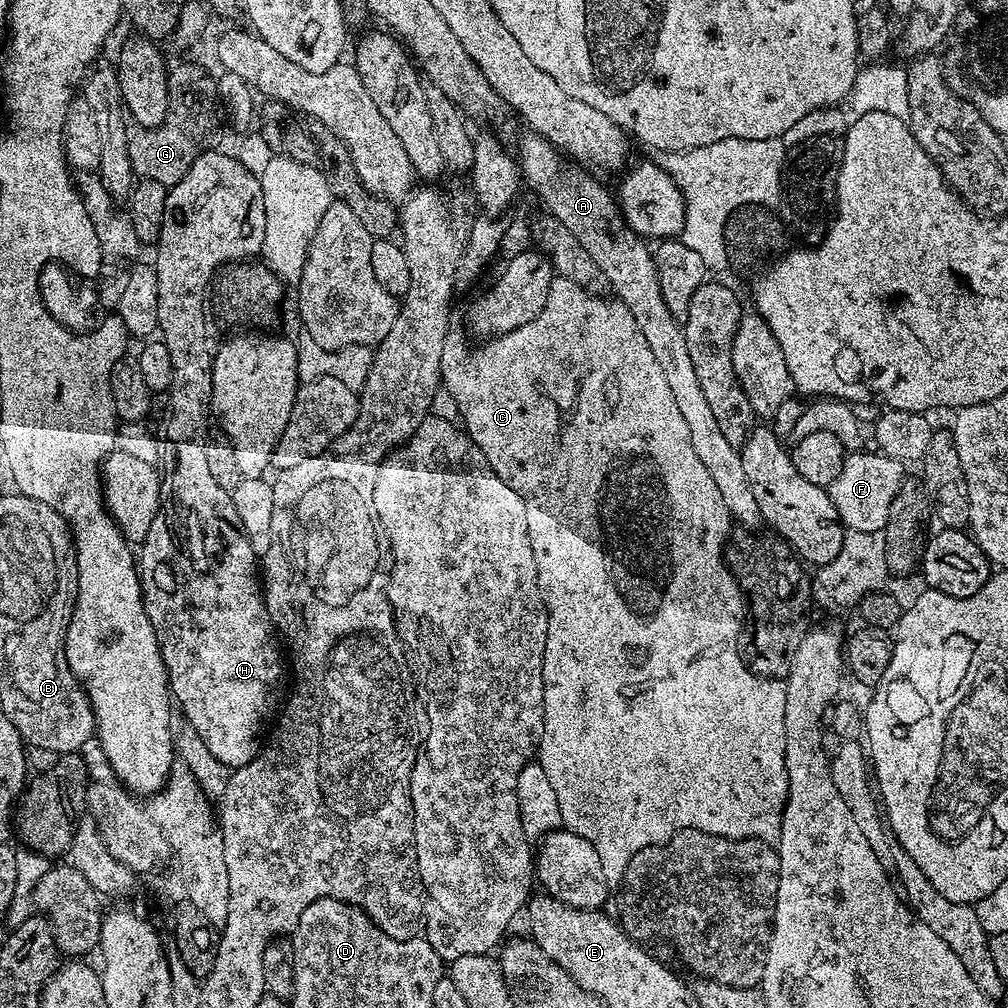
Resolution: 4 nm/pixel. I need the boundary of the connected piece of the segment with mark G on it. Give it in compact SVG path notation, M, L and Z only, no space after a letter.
M192 64L182 65L180 72L180 108L176 108L176 106L169 107L166 118L156 128L141 128L139 126L130 126L126 130L126 150L130 150L130 162L132 163L132 171L141 180L153 180L154 182L162 182L163 184L169 186L176 184L179 180L181 180L181 178L184 177L186 170L190 170L190 166L194 162L194 158L198 158L201 152L205 151L207 144L204 143L206 143L207 140L211 138L212 131L214 131L215 128L220 124L219 118L216 117L216 108L218 112L218 105L220 104L220 92L218 89L216 89L217 77L215 75L211 76L211 74L208 73L204 68L195 68L195 66Z

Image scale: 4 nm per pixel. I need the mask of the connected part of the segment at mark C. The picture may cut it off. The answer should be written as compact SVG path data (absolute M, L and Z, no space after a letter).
M563 278L553 279L550 286L550 294L546 294L546 306L542 306L542 314L506 334L489 339L481 348L471 352L464 336L457 330L449 331L448 337L442 346L442 362L440 363L440 379L442 387L453 395L460 411L459 419L462 421L463 431L467 432L469 440L476 445L478 450L490 462L494 474L502 478L522 498L526 506L526 530L530 534L530 546L534 550L534 566L538 570L538 590L548 611L548 633L546 634L546 650L542 662L542 682L544 683L544 729L540 732L540 743L538 745L538 763L542 770L546 770L546 779L558 797L558 810L562 810L562 825L567 831L586 838L598 850L598 862L602 862L602 870L610 882L619 882L624 877L624 871L632 856L638 854L643 848L649 848L652 844L665 844L675 832L683 828L697 828L711 836L725 836L730 840L762 840L776 842L780 839L780 819L784 813L784 803L788 797L788 775L784 769L784 711L786 710L786 690L784 680L780 678L769 678L757 676L747 663L742 659L742 652L736 649L736 639L740 636L740 623L746 620L746 600L740 591L739 584L724 563L726 541L728 536L728 524L730 517L726 506L721 502L718 494L718 486L710 479L710 473L706 466L702 466L702 458L698 458L694 446L690 446L690 426L682 418L678 410L678 402L674 402L674 394L670 394L670 386L666 383L666 377L662 374L662 366L658 366L658 358L650 350L646 337L642 330L638 330L638 322L634 322L634 314L626 310L626 306L615 298L609 300L600 294L593 294L578 286L574 282Z

